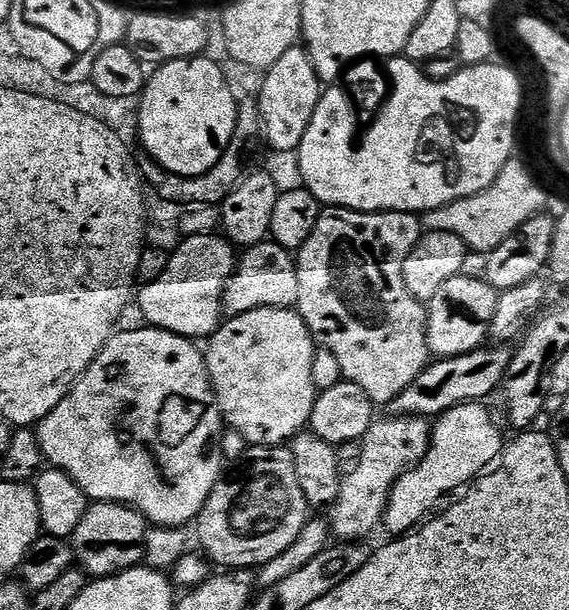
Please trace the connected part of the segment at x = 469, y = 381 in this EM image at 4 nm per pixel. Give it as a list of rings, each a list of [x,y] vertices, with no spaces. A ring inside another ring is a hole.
[[[482,345],[471,353],[456,355],[450,359],[437,359],[424,367],[395,397],[387,404],[387,411],[393,417],[436,417],[460,403],[476,403],[488,400],[493,390],[502,386],[509,362],[513,359],[513,351],[505,345]]]

